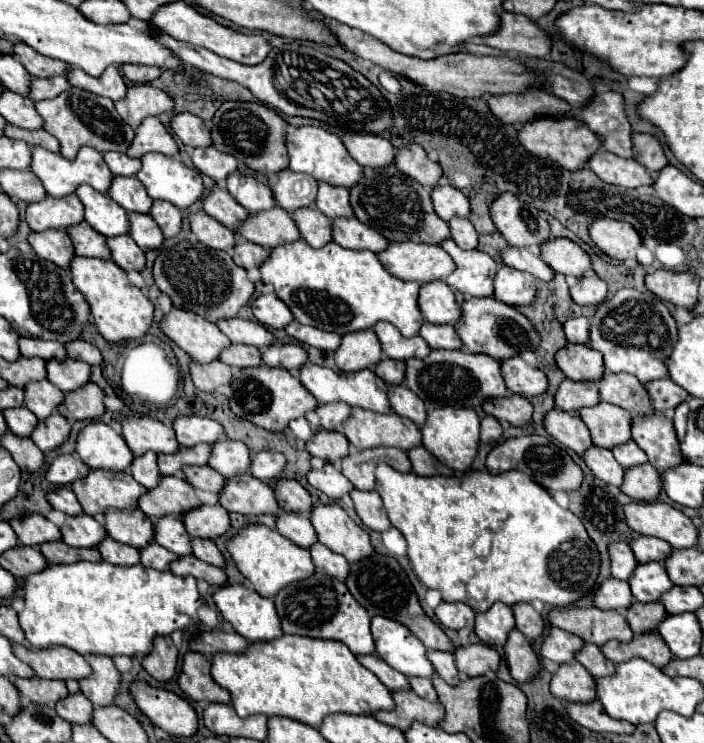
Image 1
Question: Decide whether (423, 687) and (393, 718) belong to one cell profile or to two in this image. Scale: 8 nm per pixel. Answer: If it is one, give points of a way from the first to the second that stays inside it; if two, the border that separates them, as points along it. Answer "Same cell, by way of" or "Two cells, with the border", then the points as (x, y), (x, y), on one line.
Two cells, with the border (411, 690), (414, 691), (416, 695), (419, 695), (422, 699), (426, 699), (426, 701), (429, 701), (430, 703), (439, 702)

